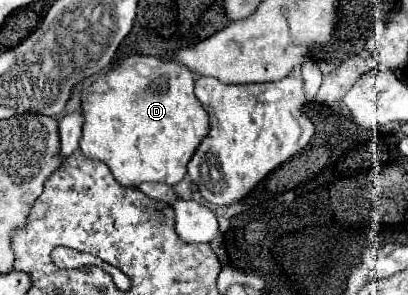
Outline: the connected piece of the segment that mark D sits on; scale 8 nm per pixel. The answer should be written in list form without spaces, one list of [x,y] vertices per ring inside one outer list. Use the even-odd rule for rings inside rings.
[[[130,54],[118,66],[108,70],[90,86],[80,92],[80,108],[84,116],[80,150],[92,160],[104,162],[116,182],[122,186],[136,188],[142,182],[164,182],[174,186],[186,174],[186,164],[192,158],[194,150],[208,132],[208,114],[202,110],[200,102],[194,96],[194,74],[172,60],[160,60],[156,56]],[[154,166],[152,172],[142,170]]]

